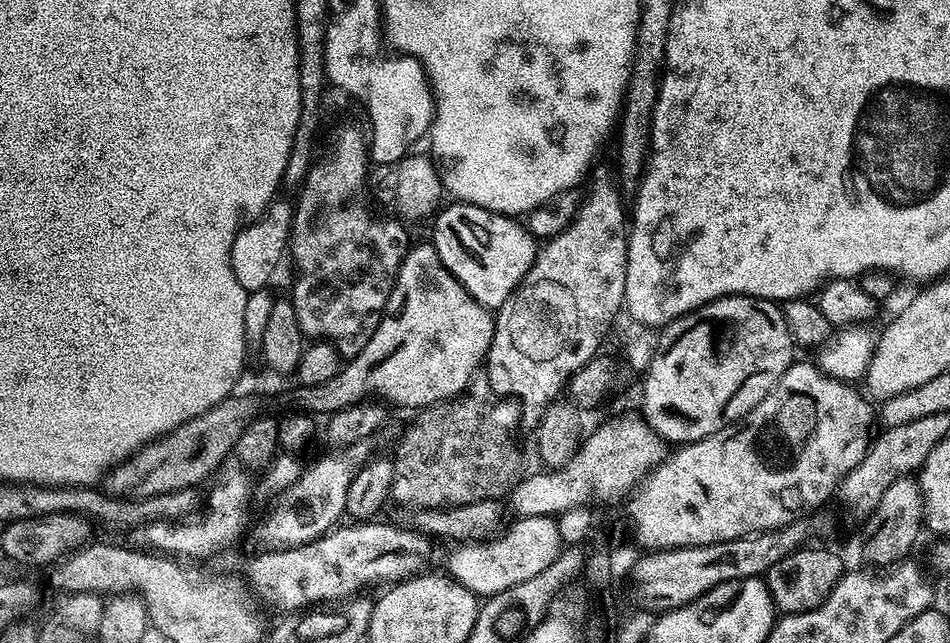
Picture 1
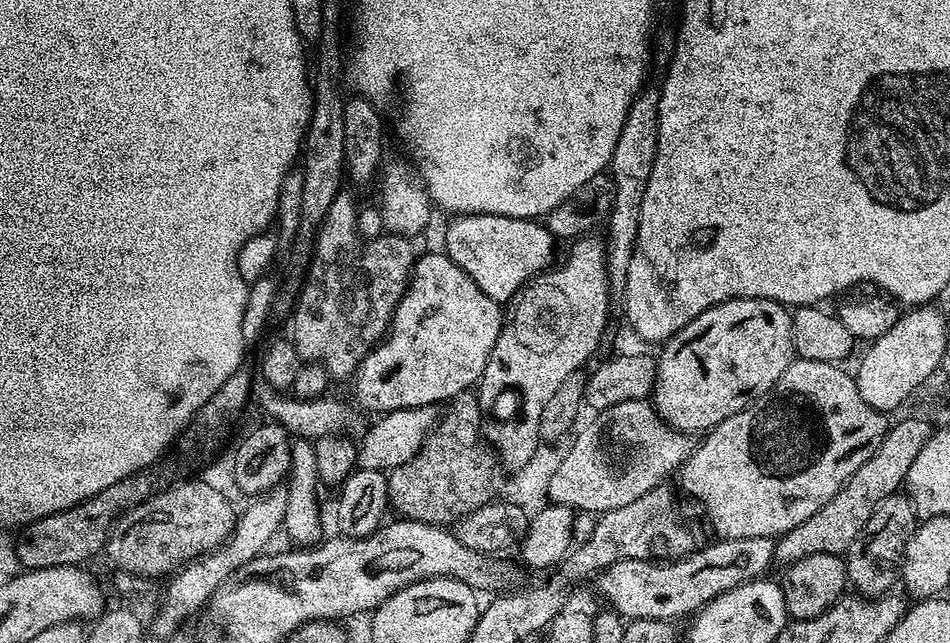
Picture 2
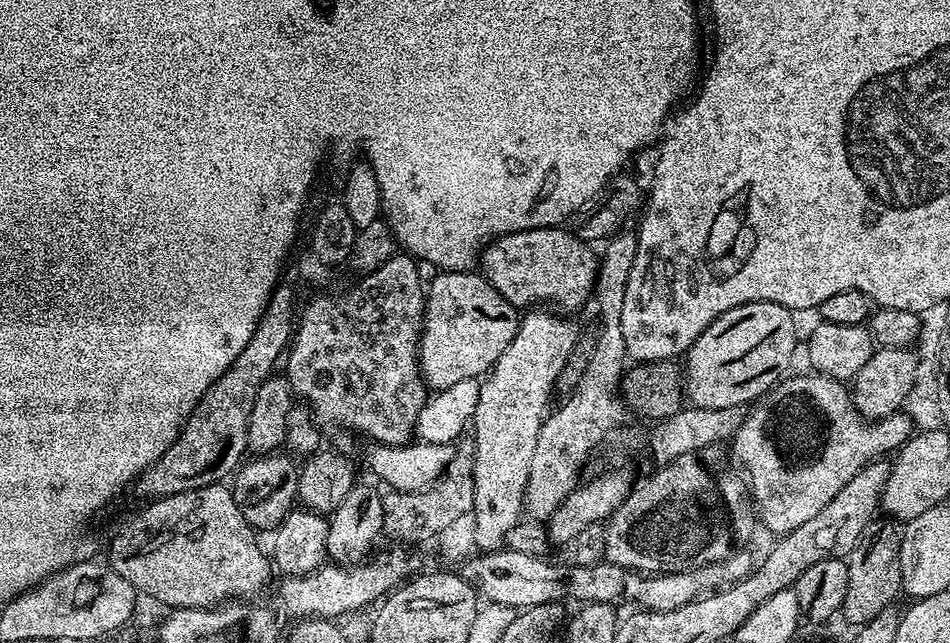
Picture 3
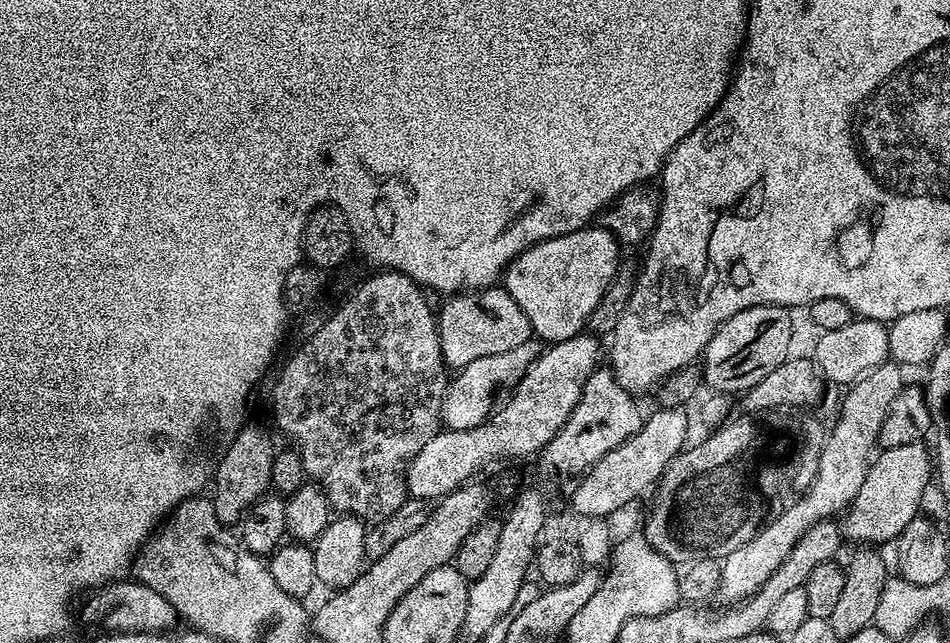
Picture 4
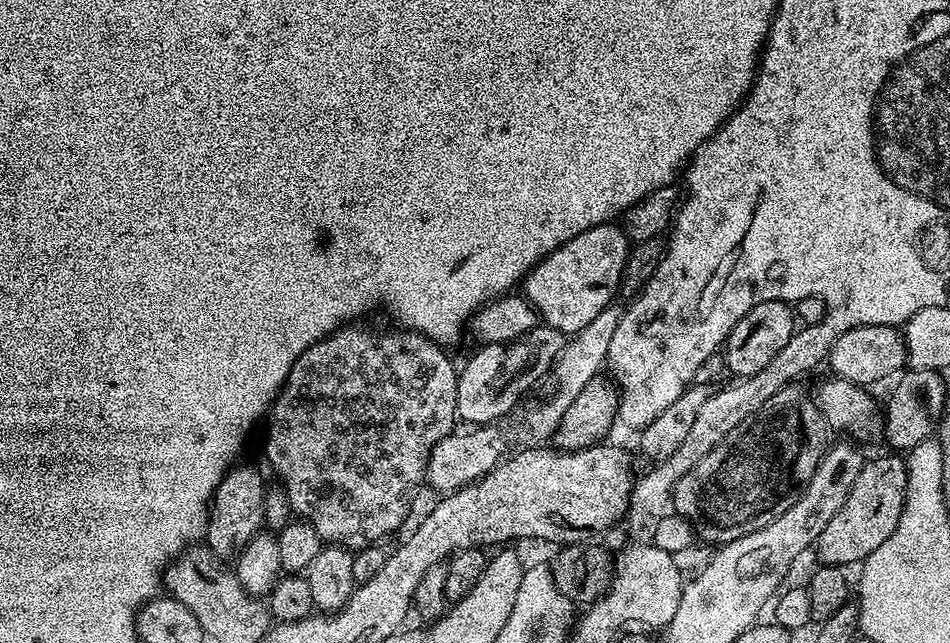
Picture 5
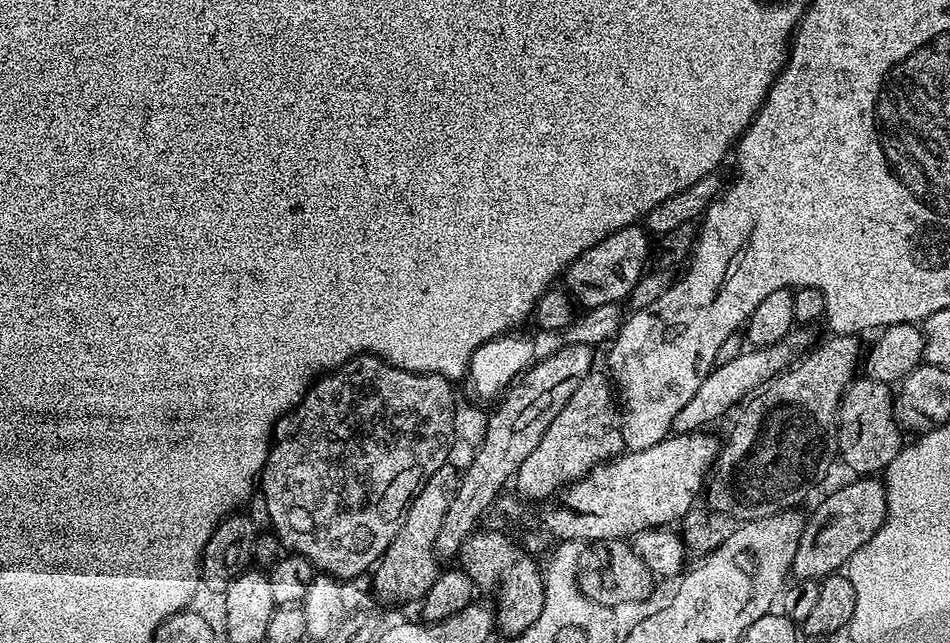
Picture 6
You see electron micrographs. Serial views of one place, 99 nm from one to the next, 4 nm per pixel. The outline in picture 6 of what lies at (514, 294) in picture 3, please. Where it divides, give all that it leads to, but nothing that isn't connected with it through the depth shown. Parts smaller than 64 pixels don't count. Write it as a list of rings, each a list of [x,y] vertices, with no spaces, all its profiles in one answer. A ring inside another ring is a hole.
[[[634,223],[602,238],[594,246],[590,246],[590,250],[582,253],[567,270],[566,288],[573,301],[579,307],[581,304],[581,309],[584,310],[602,306],[603,303],[620,304],[627,301],[649,264],[649,233],[639,223]]]

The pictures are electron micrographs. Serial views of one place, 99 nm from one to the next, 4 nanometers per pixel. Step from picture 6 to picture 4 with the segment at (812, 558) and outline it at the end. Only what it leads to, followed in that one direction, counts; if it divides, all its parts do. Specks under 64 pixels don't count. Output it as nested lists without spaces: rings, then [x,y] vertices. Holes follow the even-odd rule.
[[[923,443],[907,444],[906,446],[894,446],[885,448],[869,463],[866,482],[862,482],[862,487],[852,500],[846,515],[842,520],[842,532],[860,546],[881,546],[889,540],[895,541],[906,530],[906,526],[915,516],[921,515],[920,503],[924,500],[924,491],[928,488],[928,483],[934,480],[934,456],[931,451],[924,449]]]

